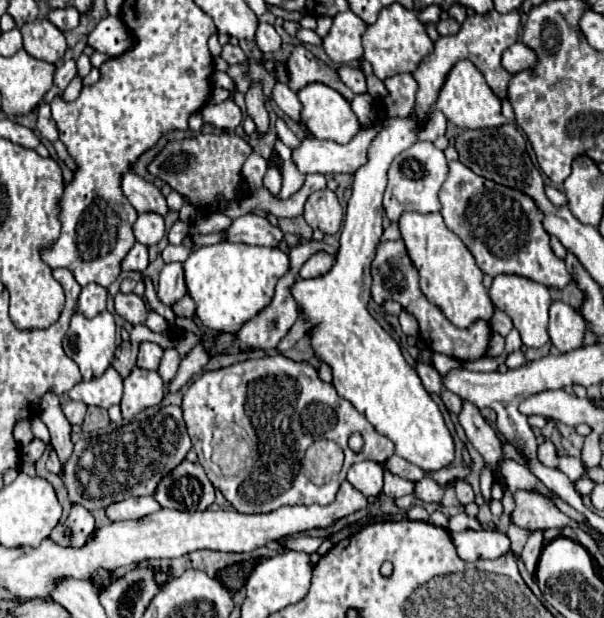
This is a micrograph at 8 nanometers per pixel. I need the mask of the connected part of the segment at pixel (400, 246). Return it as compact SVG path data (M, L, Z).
M400 239L398 241L382 241L378 245L376 259L372 263L372 299L378 305L382 305L386 301L396 301L396 303L402 305L404 311L412 313L420 323L422 341L436 353L444 353L444 355L458 359L458 361L476 361L476 359L482 359L488 353L490 337L492 337L492 329L488 327L488 323L484 319L478 319L466 329L452 325L446 319L446 315L440 311L440 307L430 303L424 297L424 293L420 291L418 271L412 265L412 261L406 253L406 247Z

